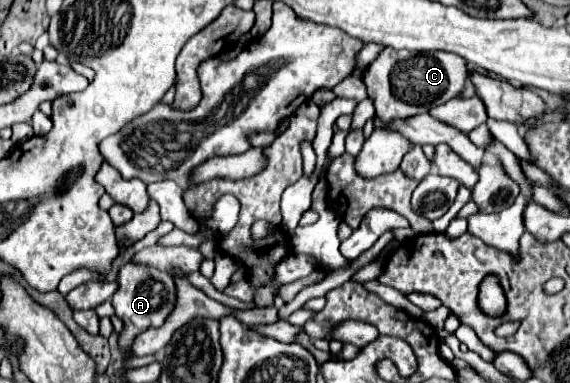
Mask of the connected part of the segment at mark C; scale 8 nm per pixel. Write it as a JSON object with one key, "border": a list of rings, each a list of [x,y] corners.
{"border":[[[385,48],[375,62],[365,70],[363,82],[369,98],[375,100],[377,118],[389,124],[393,118],[409,118],[427,112],[433,104],[443,104],[457,98],[471,78],[467,60],[451,52],[411,52]]]}

